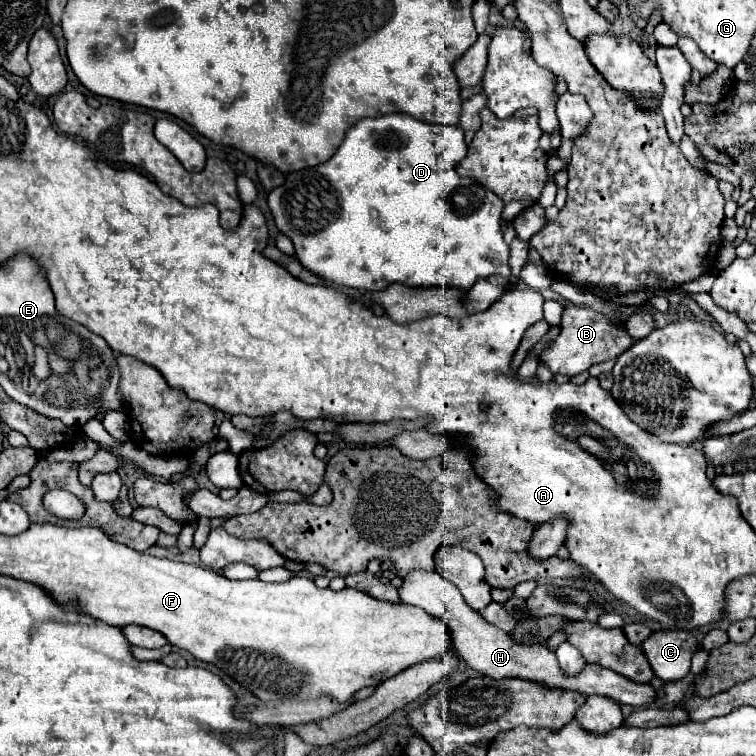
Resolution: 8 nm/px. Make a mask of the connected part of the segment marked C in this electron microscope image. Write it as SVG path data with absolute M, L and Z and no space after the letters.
M659 630L653 632L641 644L655 676L663 682L679 680L689 674L691 656L697 650L697 640L689 632L679 630Z

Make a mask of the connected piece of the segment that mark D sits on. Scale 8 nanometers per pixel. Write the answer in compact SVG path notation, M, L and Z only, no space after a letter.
M387 114L379 118L361 118L345 136L339 150L325 162L315 168L305 168L299 172L291 172L285 178L285 184L275 188L269 194L269 208L273 212L277 228L287 234L295 244L295 256L301 260L305 268L319 274L325 280L337 282L339 286L377 292L385 290L393 282L409 284L409 286L453 286L453 288L471 288L477 280L501 274L511 276L509 270L509 246L503 242L501 234L501 210L503 202L491 190L483 188L471 178L461 178L455 172L455 164L467 154L465 132L459 126L443 126L443 124L427 124L409 114Z

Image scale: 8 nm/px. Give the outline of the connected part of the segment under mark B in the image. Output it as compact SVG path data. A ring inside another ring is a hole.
M565 306L563 316L561 316L561 332L553 340L553 344L541 352L539 360L543 364L547 364L553 374L575 376L575 374L589 370L595 364L617 358L633 344L635 344L635 340L629 336L625 324L617 322L615 318L609 318L609 316L595 312L595 310L589 310L589 308Z

